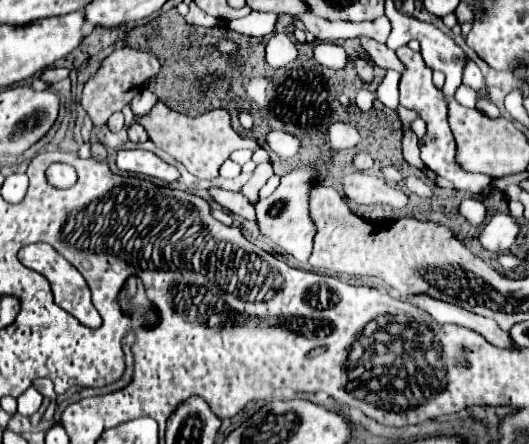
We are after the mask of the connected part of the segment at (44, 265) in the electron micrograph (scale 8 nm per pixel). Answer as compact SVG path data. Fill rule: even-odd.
M27 244L27 246L23 246L23 248L19 250L19 260L21 260L27 268L31 268L31 270L43 274L43 276L49 280L51 290L53 290L53 296L55 296L55 304L57 304L59 308L63 308L65 312L73 314L81 324L85 324L85 326L89 326L89 328L99 328L99 326L101 326L101 316L99 316L99 312L95 310L95 306L91 304L91 292L89 292L89 286L87 286L85 278L83 278L83 276L79 274L79 270L77 270L71 262L67 262L55 248L51 248L49 244Z

